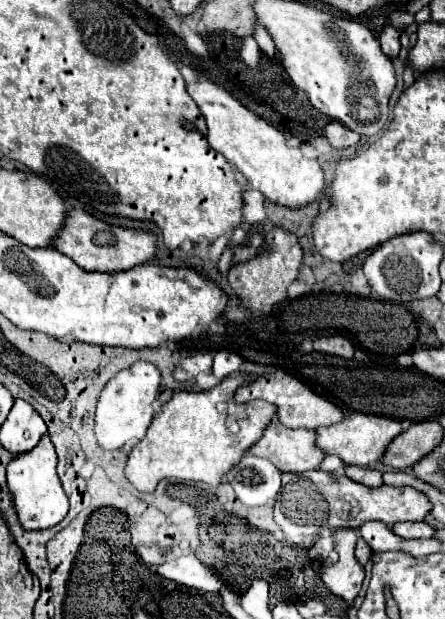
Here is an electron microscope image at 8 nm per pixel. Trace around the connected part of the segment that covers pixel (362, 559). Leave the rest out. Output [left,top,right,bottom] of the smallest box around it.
[356,538,370,566]

